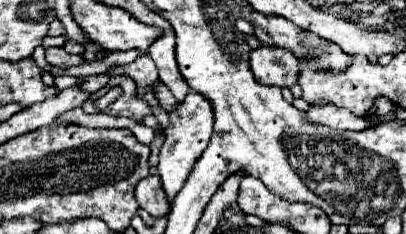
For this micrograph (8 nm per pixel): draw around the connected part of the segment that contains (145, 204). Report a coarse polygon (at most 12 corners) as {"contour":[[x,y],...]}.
{"contour":[[149,174],[135,188],[135,198],[153,218],[167,214],[157,174]]}

